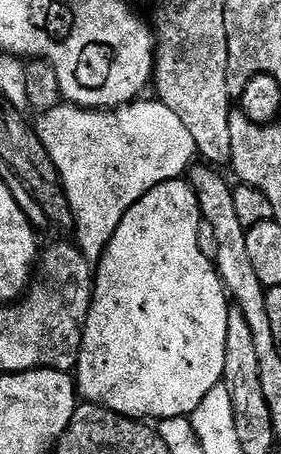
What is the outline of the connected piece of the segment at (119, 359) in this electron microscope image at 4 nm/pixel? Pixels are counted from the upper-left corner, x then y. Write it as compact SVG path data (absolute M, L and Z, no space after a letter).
M185 180L169 181L151 188L123 216L118 230L111 236L111 240L106 246L105 254L95 266L93 303L89 305L83 344L78 353L78 362L75 367L77 392L86 403L105 406L111 412L122 414L125 418L138 420L183 418L192 415L204 397L223 382L225 377L224 361L227 359L227 324L231 313L228 306L229 302L231 306L231 298L225 289L225 283L221 281L220 274L217 273L214 259L210 255L208 258L204 248L201 247L201 230L203 231L203 219L200 200L197 199L197 193L193 190L192 185Z

